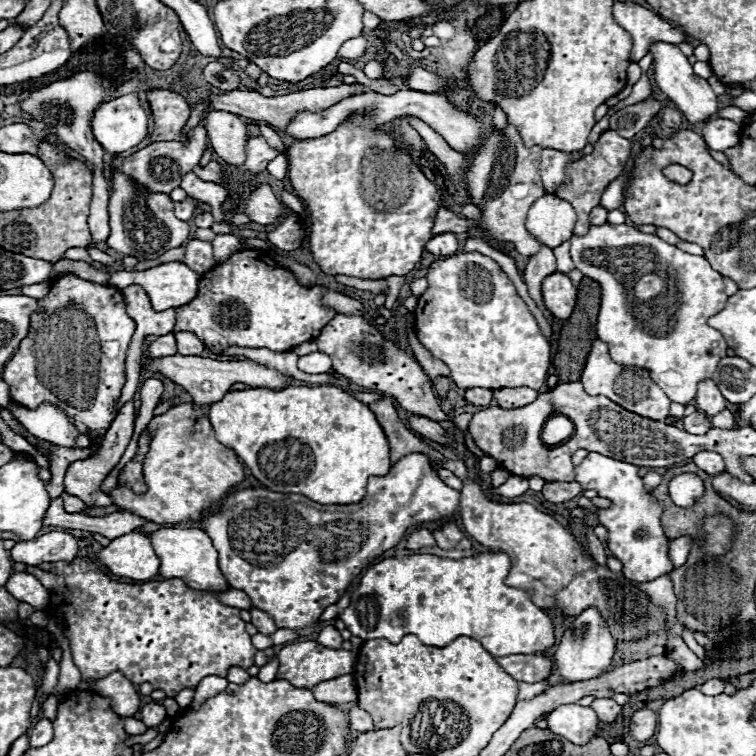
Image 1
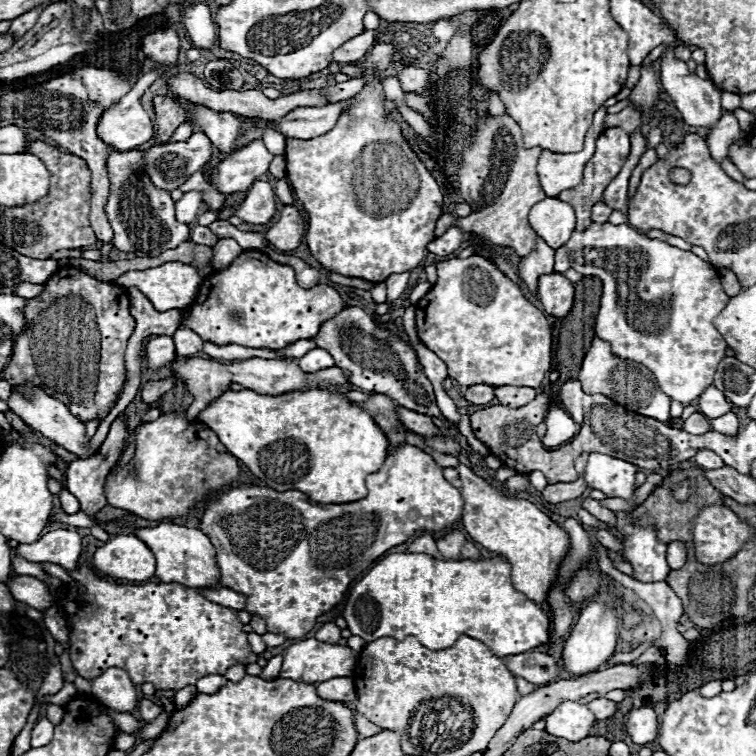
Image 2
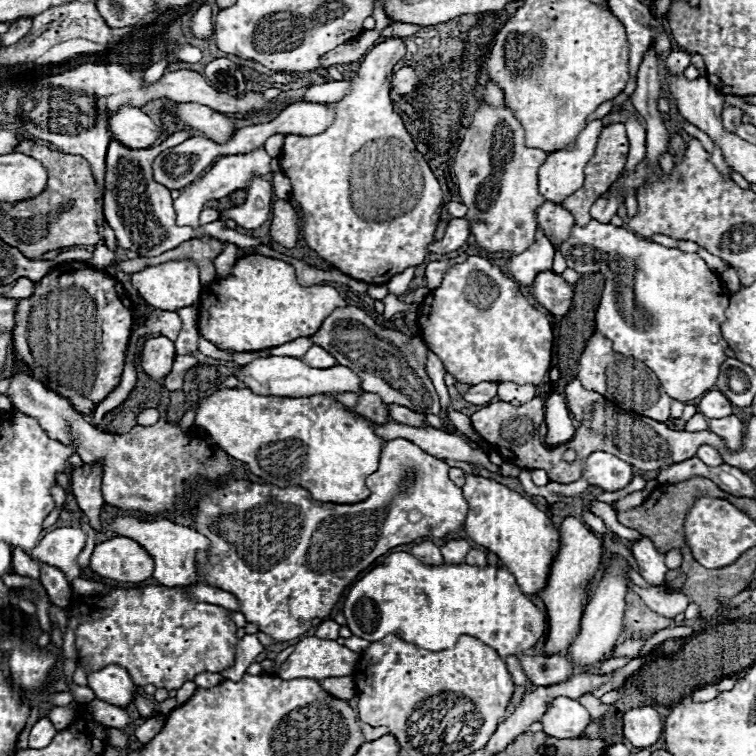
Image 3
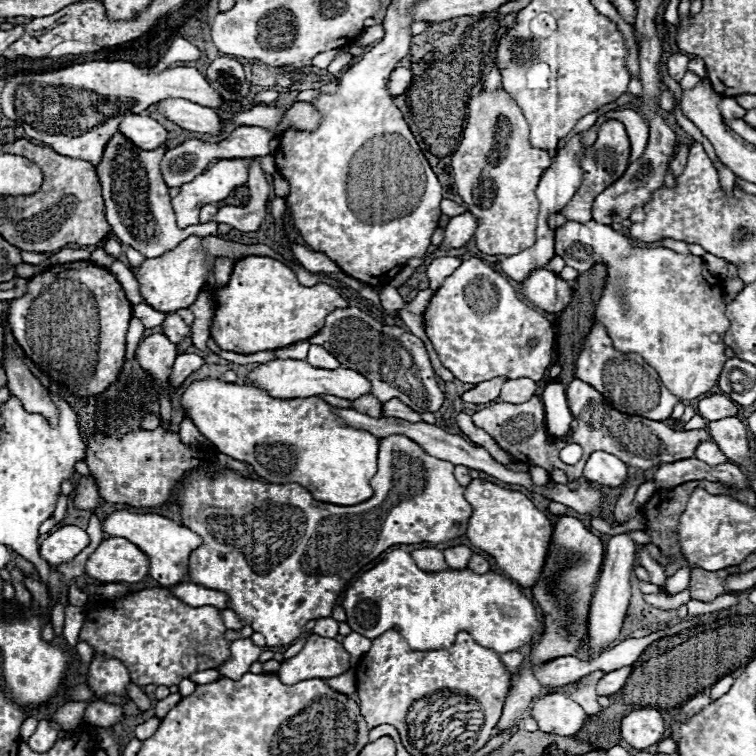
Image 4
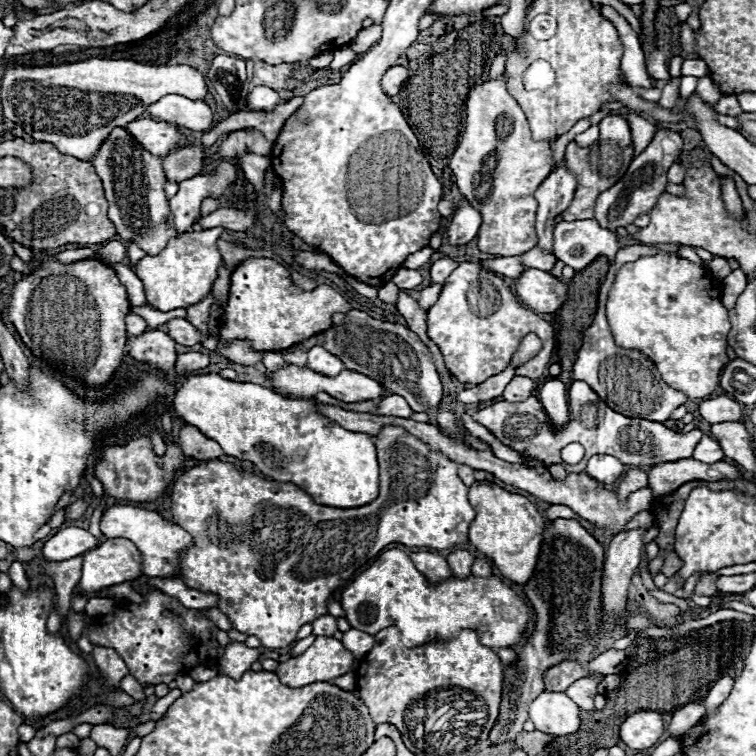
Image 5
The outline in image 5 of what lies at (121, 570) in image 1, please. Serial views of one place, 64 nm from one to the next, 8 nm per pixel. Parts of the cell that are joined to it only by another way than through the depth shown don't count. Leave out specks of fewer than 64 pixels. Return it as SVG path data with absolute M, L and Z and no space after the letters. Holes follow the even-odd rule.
M106 540L98 548L84 554L82 576L74 592L86 596L102 592L110 586L134 580L140 576L142 558L130 540Z

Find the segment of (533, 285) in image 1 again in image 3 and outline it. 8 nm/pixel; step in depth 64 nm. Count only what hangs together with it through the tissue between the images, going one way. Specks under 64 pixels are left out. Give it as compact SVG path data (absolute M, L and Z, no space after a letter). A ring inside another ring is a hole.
M538 230L536 242L526 252L512 256L506 264L506 268L516 282L530 286L538 272L552 270L554 252L556 252L556 248L552 246L552 242L546 238L546 234L542 230Z

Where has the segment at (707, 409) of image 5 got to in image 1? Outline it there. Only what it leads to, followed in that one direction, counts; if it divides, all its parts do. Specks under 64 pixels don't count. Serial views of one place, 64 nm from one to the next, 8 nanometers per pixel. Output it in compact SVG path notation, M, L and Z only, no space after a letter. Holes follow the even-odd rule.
M704 380L698 386L696 402L698 402L698 410L702 410L708 418L720 414L726 408L726 398L720 394L718 386L712 380Z

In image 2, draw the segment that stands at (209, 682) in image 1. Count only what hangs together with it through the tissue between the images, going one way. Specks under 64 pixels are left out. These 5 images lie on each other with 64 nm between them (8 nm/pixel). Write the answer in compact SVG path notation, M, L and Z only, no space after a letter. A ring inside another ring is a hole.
M210 674L210 676L202 676L198 682L196 682L196 688L198 692L202 694L214 694L220 686L226 684L226 678L220 676L220 674Z

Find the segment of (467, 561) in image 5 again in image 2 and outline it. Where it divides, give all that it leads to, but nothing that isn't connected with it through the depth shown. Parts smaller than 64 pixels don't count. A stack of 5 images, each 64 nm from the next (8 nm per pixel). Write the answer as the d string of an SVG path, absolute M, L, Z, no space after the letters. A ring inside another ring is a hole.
M454 530L454 532L450 532L438 540L438 550L446 560L458 560L464 544L466 544L466 536L460 534L458 530Z

